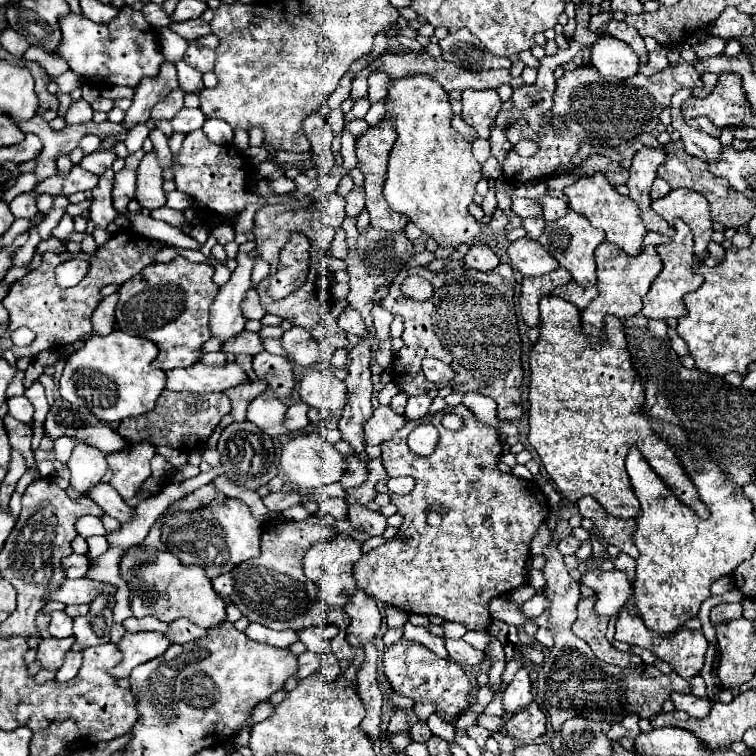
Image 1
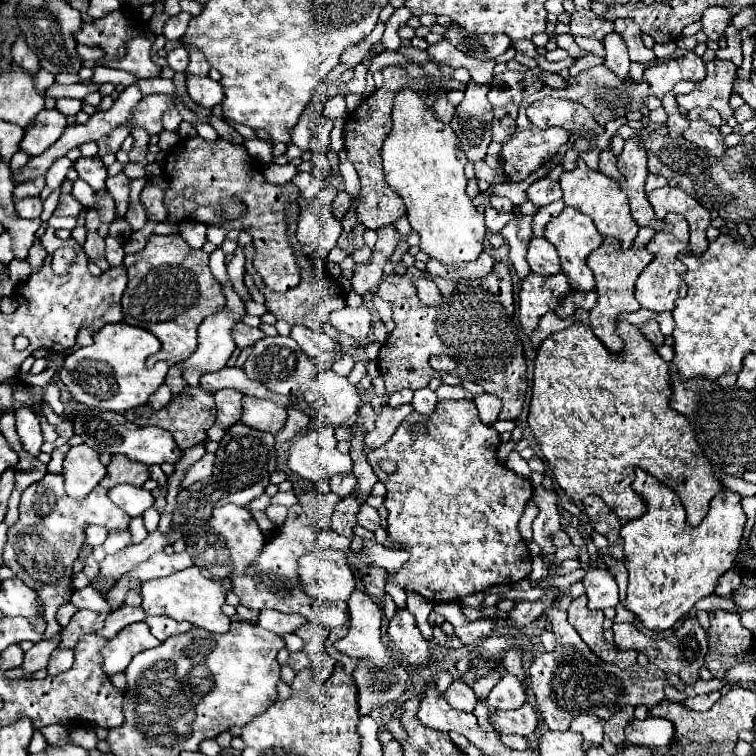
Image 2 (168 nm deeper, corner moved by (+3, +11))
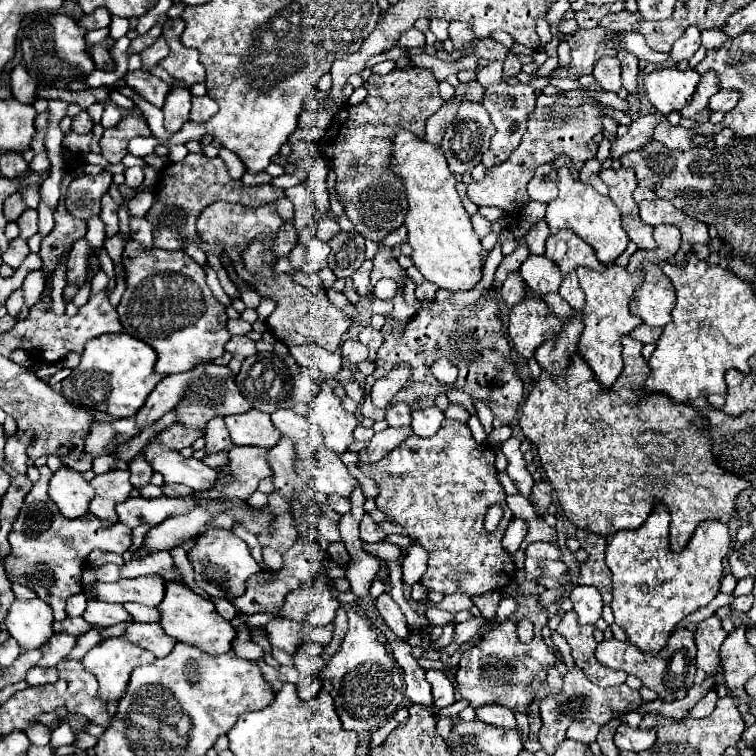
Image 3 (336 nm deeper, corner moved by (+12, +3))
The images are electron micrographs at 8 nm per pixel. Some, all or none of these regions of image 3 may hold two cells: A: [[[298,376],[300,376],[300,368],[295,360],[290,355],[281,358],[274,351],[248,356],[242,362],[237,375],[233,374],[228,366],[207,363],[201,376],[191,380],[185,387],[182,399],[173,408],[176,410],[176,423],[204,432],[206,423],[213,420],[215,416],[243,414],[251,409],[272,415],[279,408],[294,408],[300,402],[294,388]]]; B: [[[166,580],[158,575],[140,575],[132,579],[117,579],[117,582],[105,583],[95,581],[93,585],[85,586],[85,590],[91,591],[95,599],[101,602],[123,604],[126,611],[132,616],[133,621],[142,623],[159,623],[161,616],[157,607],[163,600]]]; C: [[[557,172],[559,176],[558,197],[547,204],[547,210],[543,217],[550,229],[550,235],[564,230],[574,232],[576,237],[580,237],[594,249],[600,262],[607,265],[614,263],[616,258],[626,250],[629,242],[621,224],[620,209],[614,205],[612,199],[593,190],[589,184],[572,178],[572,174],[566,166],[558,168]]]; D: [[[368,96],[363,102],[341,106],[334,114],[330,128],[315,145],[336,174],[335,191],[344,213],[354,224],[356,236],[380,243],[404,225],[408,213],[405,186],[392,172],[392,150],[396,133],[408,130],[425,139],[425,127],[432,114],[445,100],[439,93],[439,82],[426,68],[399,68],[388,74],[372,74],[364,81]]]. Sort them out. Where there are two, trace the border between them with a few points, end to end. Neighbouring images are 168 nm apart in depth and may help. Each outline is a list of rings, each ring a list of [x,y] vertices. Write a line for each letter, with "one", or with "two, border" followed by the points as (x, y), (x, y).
A: two, border (235, 375), (235, 384), (251, 408)
B: two, border (124, 605), (127, 602), (138, 602), (156, 608)
C: one
D: one

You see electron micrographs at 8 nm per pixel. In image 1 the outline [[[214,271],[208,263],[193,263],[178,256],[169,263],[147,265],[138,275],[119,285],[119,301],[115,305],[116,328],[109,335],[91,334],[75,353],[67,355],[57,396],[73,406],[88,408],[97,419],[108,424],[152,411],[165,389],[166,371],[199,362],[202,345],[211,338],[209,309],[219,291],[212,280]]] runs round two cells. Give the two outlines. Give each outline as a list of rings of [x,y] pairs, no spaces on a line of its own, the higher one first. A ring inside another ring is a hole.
[[[178,256],[169,263],[147,265],[138,275],[119,285],[115,326],[155,343],[159,352],[152,366],[166,372],[199,362],[202,345],[211,338],[209,309],[219,291],[212,280],[214,271],[208,263],[193,263]]]
[[[114,328],[109,335],[91,336],[84,339],[85,343],[75,353],[67,355],[64,371],[60,377],[57,396],[65,399],[76,407],[86,407],[97,419],[104,423],[122,422],[123,419],[139,417],[156,406],[161,392],[165,389],[167,375],[162,369],[152,366],[158,355],[158,347],[153,341],[144,337],[129,335],[126,331]]]

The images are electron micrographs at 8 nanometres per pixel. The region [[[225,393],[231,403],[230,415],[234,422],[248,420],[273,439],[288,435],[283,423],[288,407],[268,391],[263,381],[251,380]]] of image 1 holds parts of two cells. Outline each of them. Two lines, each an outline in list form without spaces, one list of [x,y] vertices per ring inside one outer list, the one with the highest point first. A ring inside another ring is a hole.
[[[251,380],[243,385],[237,385],[234,388],[225,391],[226,396],[231,403],[230,415],[234,422],[242,422],[246,420],[246,410],[250,402],[268,391],[267,385],[261,380]]]
[[[266,391],[250,402],[246,410],[246,420],[270,438],[284,438],[282,435],[288,435],[283,423],[287,410],[283,401]]]

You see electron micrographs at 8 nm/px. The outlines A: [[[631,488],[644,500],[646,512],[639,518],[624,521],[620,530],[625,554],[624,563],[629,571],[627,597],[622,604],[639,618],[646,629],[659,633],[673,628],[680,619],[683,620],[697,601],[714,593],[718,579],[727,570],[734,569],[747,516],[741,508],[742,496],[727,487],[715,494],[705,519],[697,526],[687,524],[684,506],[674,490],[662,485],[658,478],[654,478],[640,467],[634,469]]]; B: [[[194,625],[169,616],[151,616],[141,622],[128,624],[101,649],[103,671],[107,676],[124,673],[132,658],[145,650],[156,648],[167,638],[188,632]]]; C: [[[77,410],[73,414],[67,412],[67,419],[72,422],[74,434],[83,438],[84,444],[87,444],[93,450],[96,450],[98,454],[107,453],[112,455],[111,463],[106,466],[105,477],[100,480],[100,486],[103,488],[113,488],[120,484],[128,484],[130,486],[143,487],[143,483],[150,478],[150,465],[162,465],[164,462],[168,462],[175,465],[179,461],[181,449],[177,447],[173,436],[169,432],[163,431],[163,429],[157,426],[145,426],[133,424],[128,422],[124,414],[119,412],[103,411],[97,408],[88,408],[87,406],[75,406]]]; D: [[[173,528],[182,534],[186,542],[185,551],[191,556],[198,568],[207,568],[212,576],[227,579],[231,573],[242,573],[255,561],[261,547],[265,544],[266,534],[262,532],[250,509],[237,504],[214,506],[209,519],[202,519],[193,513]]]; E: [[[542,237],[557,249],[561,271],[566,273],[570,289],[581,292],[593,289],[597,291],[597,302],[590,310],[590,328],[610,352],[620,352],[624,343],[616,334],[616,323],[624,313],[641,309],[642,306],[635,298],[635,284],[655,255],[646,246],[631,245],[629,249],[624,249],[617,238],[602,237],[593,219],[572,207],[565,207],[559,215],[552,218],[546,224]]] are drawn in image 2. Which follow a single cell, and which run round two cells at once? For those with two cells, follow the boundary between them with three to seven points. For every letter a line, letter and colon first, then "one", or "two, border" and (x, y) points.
A: one
B: two, border (144, 620), (150, 631), (161, 641)
C: two, border (112, 455), (120, 453), (149, 465)
D: one
E: two, border (602, 237), (598, 246), (586, 258), (586, 265), (594, 276), (594, 289)

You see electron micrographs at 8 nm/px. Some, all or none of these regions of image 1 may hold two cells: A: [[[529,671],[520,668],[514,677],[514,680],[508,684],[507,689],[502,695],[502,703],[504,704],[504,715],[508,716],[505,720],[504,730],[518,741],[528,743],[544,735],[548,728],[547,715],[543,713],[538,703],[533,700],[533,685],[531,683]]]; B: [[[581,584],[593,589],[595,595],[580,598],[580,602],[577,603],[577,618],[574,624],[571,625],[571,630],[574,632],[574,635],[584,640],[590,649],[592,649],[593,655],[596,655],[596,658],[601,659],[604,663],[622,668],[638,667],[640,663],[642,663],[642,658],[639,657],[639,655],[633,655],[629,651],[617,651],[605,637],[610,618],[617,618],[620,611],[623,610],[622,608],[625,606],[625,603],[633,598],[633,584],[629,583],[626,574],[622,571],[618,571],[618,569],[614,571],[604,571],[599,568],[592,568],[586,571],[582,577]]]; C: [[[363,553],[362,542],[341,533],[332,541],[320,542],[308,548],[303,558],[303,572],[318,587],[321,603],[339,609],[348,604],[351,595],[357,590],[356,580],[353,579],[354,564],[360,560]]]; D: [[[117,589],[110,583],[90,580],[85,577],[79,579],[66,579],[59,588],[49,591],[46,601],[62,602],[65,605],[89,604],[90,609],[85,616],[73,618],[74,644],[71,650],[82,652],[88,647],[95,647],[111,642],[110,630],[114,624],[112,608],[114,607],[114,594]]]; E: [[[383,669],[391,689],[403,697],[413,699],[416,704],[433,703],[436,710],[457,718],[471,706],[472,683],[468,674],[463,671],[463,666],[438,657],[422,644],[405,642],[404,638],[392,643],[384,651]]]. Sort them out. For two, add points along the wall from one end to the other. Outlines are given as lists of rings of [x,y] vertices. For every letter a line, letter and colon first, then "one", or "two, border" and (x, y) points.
A: two, border (533, 702), (522, 711), (508, 716)
B: two, border (595, 595), (593, 610), (597, 614), (605, 615), (609, 618)
C: one
D: two, border (113, 596), (111, 594), (99, 594), (91, 601), (91, 604)
E: one

